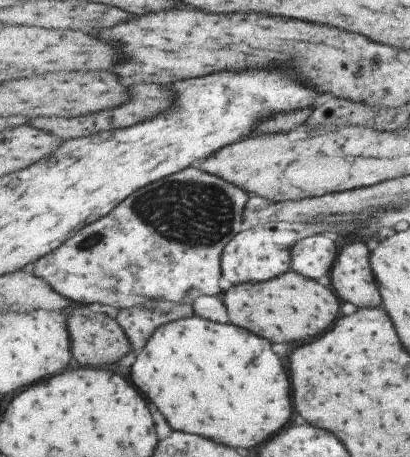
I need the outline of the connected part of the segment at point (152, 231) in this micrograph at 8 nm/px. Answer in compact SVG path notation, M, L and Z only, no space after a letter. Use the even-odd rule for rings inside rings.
M199 165L191 166L133 194L130 199L126 199L126 203L122 203L122 207L112 211L112 215L106 215L106 218L82 229L58 250L40 258L31 270L68 299L70 297L78 299L84 291L84 299L78 301L102 303L119 311L124 310L124 307L140 306L153 301L194 304L202 296L222 296L222 289L218 285L218 279L223 276L221 258L232 239L247 228L244 216L250 199L250 194L245 190L201 171ZM92 277L96 283L92 285L93 291L89 285L87 293L87 285L82 289L82 283L78 281Z

